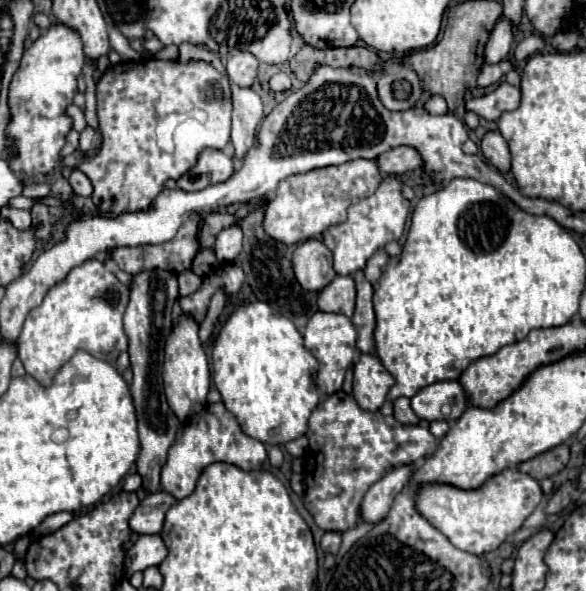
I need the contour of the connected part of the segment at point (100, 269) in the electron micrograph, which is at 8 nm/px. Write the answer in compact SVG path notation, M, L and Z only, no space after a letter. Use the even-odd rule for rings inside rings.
M88 259L74 267L64 281L54 285L42 305L32 309L18 337L18 357L28 375L42 387L50 387L58 369L70 357L84 349L90 355L112 357L128 349L128 339L122 327L122 317L128 305L128 287L116 279L100 261Z

